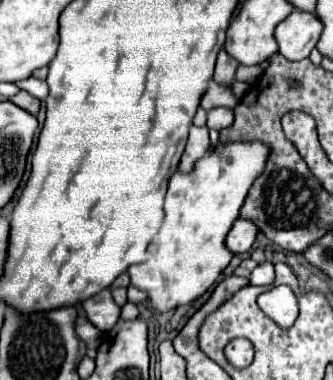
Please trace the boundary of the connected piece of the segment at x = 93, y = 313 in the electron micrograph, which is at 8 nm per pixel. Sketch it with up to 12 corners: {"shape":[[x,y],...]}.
{"shape":[[105,289],[83,301],[89,323],[109,331],[119,307]]}

